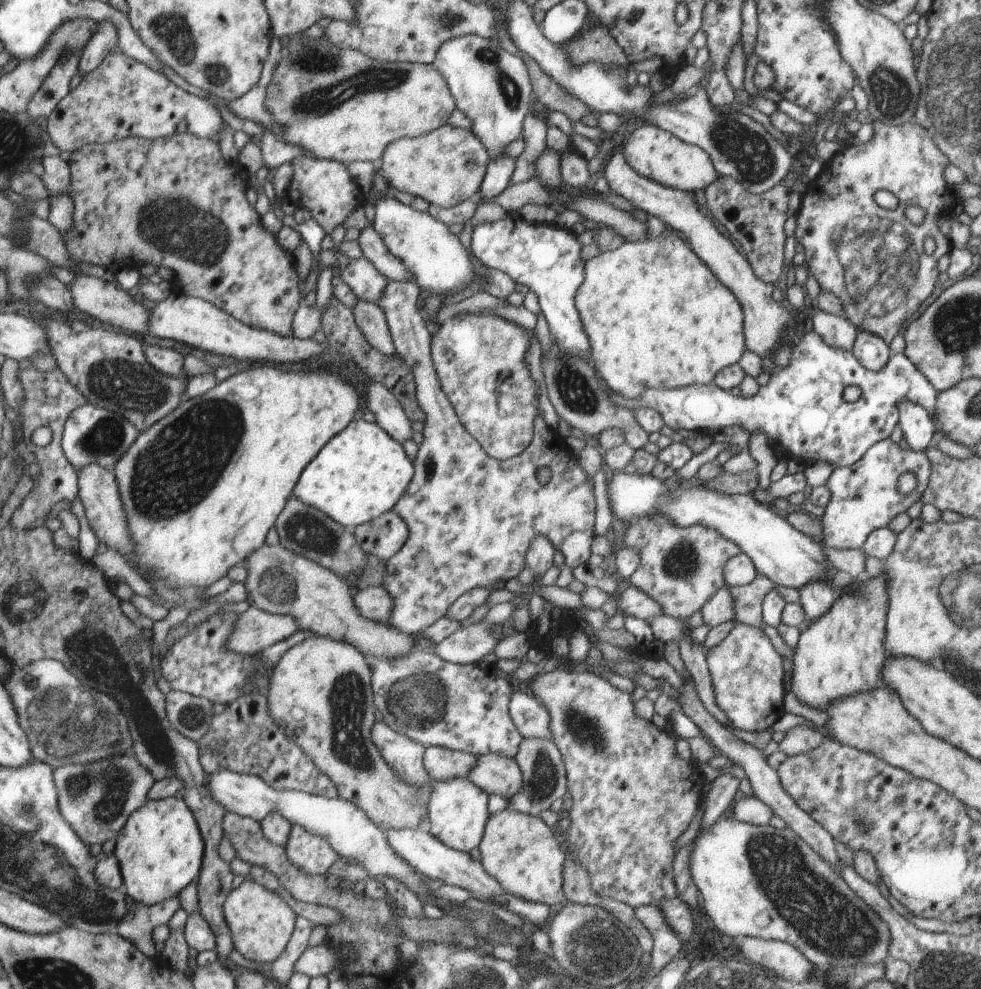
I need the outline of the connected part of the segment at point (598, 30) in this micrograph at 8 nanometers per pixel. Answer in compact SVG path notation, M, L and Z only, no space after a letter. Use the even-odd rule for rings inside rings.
M587 14L581 30L571 38L570 44L569 40L567 40L567 45L564 46L564 52L570 62L570 66L577 69L587 63L601 63L602 65L605 64L605 66L615 64L615 66L626 67L625 55L619 45L609 36L606 27L594 19L589 19L588 16L589 14Z

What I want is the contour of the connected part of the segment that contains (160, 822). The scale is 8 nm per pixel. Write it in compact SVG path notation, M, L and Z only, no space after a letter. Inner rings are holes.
M183 796L148 799L128 819L116 839L113 854L120 862L124 891L130 901L153 906L178 894L199 878L206 841L194 812Z

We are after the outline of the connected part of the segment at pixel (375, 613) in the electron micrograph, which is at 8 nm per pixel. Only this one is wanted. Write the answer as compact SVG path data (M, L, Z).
M381 586L354 592L355 606L363 617L388 621L392 612L392 596Z

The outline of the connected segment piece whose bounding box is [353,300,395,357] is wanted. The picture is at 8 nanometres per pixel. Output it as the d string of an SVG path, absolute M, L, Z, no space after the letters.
M358 300L353 310L357 331L366 342L386 357L395 354L390 332L379 305Z

